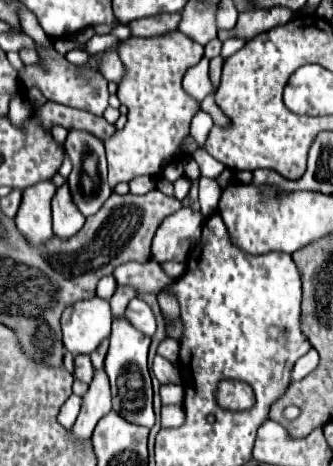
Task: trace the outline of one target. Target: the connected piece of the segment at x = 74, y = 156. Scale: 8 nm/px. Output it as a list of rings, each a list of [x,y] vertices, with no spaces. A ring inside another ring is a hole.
[[[69,131],[65,149],[73,161],[73,171],[67,179],[67,185],[71,189],[71,199],[85,217],[91,217],[103,207],[103,203],[111,195],[111,187],[107,183],[107,159],[105,159],[103,141],[99,141],[97,137],[85,131]]]

